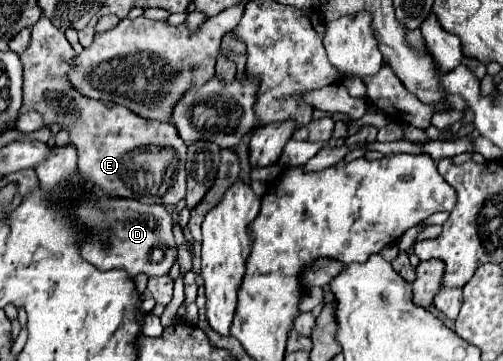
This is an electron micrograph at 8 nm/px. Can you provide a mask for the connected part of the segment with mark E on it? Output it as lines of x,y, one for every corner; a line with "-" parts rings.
40,16
40,20
32,26
32,40
30,46
20,54
20,60
24,64
24,104
22,114
28,114
30,110
38,112
44,118
46,126
58,124
60,128
68,130
70,142
74,144
78,152
78,172
84,180
90,184
100,186
104,192
124,198
134,198
144,204
176,204
186,194
186,176
184,176
184,152
186,144
178,138
178,132
174,126
168,126
164,122
150,122
134,112
128,112
128,108
106,108
102,100
92,100
88,96
82,96
80,90
76,90
68,78
68,74
74,70
72,60
76,58
76,52
72,44
66,40
64,32
56,28
46,16

